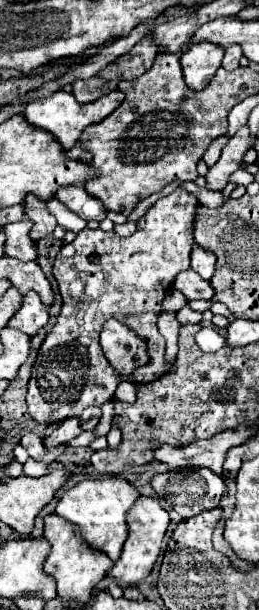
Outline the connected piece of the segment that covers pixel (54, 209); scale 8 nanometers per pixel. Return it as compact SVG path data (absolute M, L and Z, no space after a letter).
M52 198L52 200L48 200L48 210L56 216L56 220L58 220L58 224L62 226L62 228L66 228L66 230L72 230L72 232L80 232L80 230L84 230L86 226L88 226L88 222L86 220L82 220L80 216L76 216L72 210L68 210L62 202L58 202L56 198Z

